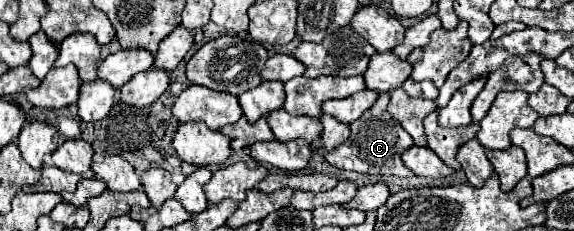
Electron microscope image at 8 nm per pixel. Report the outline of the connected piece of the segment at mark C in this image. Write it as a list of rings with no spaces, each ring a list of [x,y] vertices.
[[[380,93],[378,101],[366,111],[362,113],[360,119],[352,121],[350,127],[350,137],[348,141],[344,141],[342,145],[338,145],[338,149],[332,149],[330,153],[326,153],[326,161],[338,169],[348,169],[348,171],[358,171],[358,173],[374,173],[374,175],[396,175],[396,177],[412,177],[414,173],[402,163],[400,155],[412,147],[412,139],[408,137],[408,133],[400,127],[398,121],[394,121],[390,117],[390,113],[386,111],[390,97],[386,93]]]

